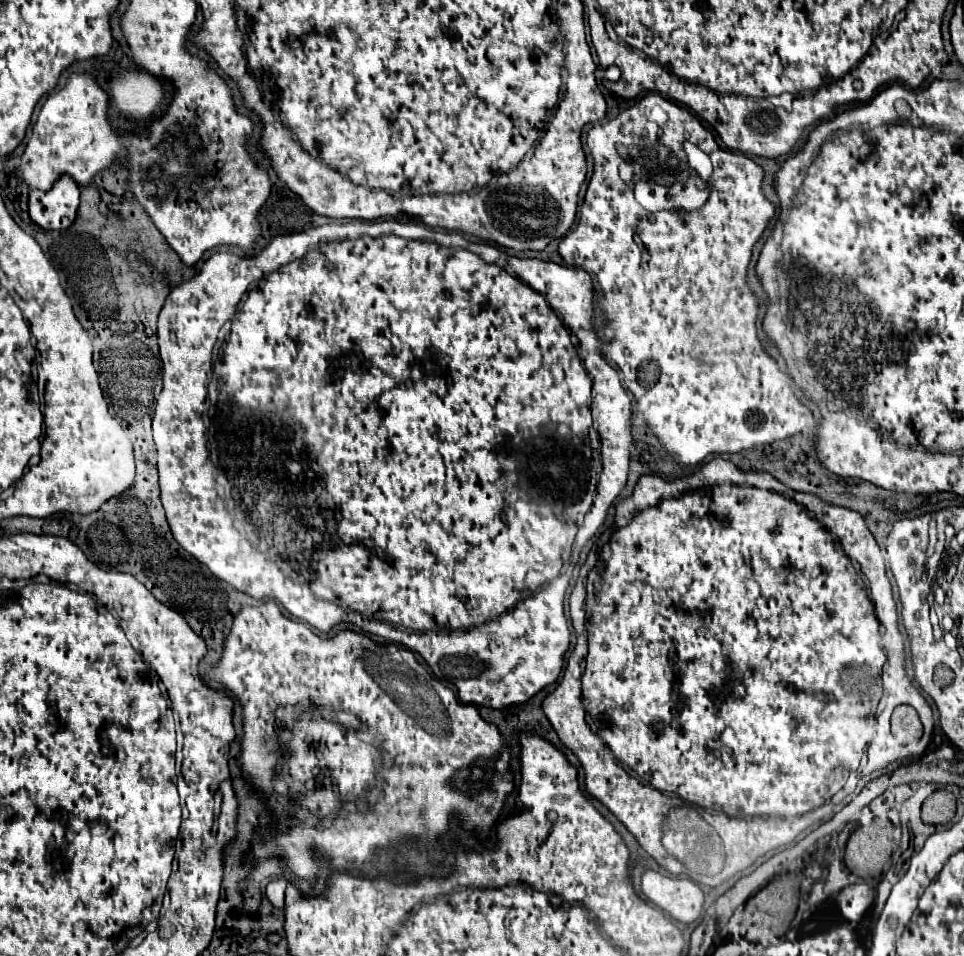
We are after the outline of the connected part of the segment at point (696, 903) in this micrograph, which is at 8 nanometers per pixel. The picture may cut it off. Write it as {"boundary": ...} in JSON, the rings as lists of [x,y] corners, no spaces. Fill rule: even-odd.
{"boundary":[[[645,869],[641,875],[641,893],[681,923],[693,923],[703,909],[703,891],[685,877],[663,875]]]}

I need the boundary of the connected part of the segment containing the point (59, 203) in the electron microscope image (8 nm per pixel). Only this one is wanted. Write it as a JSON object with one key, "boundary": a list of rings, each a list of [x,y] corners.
{"boundary":[[[63,175],[51,191],[31,191],[29,195],[29,215],[43,229],[67,229],[77,217],[77,207],[79,187],[67,175]]]}

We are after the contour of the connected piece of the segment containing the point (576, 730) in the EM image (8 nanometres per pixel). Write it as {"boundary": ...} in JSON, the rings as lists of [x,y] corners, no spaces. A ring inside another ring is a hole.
{"boundary":[[[713,459],[709,463],[713,465],[705,467],[704,463],[690,476],[671,483],[655,475],[645,475],[639,479],[633,495],[617,505],[617,511],[639,513],[629,525],[617,529],[601,549],[601,585],[599,591],[595,589],[593,603],[587,603],[587,635],[587,579],[579,577],[575,583],[569,613],[577,643],[567,659],[565,675],[557,691],[545,697],[543,711],[561,743],[579,759],[589,795],[599,799],[669,873],[681,875],[681,863],[665,855],[661,847],[661,823],[667,813],[667,795],[661,791],[677,793],[699,807],[723,811],[717,815],[705,811],[705,819],[709,819],[713,829],[721,831],[721,839],[725,839],[725,871],[721,871],[717,879],[697,879],[699,885],[709,883],[709,887],[717,887],[731,875],[753,865],[757,857],[789,845],[799,835],[795,823],[787,819],[785,823],[779,819],[777,835],[777,819],[763,819],[763,815],[803,815],[829,801],[829,797],[845,785],[847,777],[859,771],[865,745],[871,739],[873,717],[883,737],[875,737],[871,745],[891,735],[889,719],[897,705],[907,703],[915,707],[923,723],[923,737],[917,745],[925,749],[933,733],[933,711],[921,691],[905,675],[901,663],[887,665],[881,697],[881,669],[886,663],[884,632],[885,639],[904,637],[909,641],[909,637],[903,621],[901,624],[903,605],[893,571],[885,571],[881,549],[863,517],[857,511],[827,505],[815,495],[793,493],[767,473],[745,475],[725,459]],[[783,495],[793,497],[807,511]],[[833,537],[837,537],[843,549],[837,547]],[[849,559],[857,563],[861,571],[855,571]],[[893,597],[898,598],[898,627],[903,637],[897,631]],[[585,709],[593,717],[597,735],[585,721]],[[609,749],[621,763],[635,771],[641,781],[653,787],[645,787],[637,777],[627,773],[617,759],[613,759]]]}

